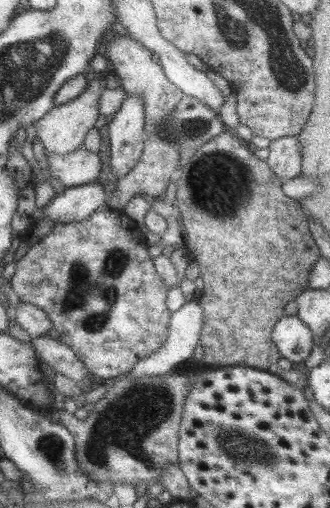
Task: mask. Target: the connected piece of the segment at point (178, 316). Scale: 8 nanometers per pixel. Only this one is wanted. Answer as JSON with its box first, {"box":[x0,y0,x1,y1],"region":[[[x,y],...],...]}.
{"box":[126,294,204,378],"region":[[[195,294],[192,296],[192,299],[186,300],[178,310],[170,313],[168,335],[166,341],[160,345],[160,350],[146,358],[140,359],[126,375],[136,378],[144,375],[156,376],[156,374],[166,374],[166,372],[174,370],[174,366],[178,366],[180,362],[190,359],[193,356],[193,350],[199,344],[203,318],[204,310]]]}

